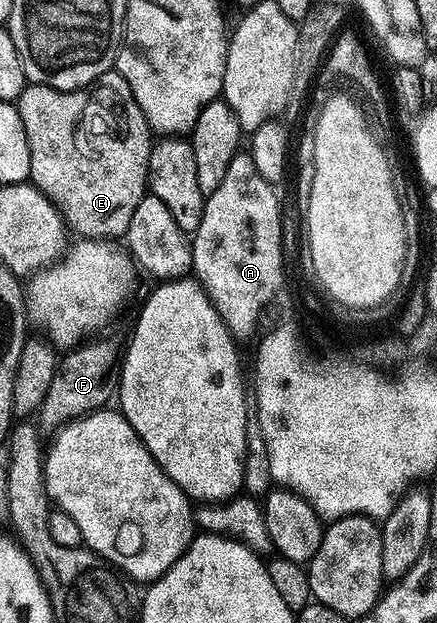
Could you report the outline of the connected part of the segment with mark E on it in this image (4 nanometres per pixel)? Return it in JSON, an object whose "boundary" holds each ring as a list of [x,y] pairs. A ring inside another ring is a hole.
{"boundary":[[[111,70],[102,76],[99,80],[94,81],[89,90],[79,90],[76,92],[61,92],[55,88],[49,88],[43,84],[27,83],[26,89],[20,94],[20,98],[16,101],[18,113],[20,114],[20,122],[24,122],[24,134],[28,134],[28,154],[30,155],[30,179],[29,183],[40,191],[58,207],[58,212],[62,219],[66,221],[67,229],[71,233],[79,232],[79,237],[87,240],[105,240],[109,241],[110,236],[125,237],[128,230],[128,222],[132,222],[132,213],[135,212],[136,206],[140,206],[140,202],[148,195],[148,158],[150,157],[150,149],[152,147],[152,133],[148,122],[144,118],[144,114],[136,109],[136,98],[132,98],[132,90],[128,86],[128,82],[118,75],[117,71]],[[89,108],[128,108],[130,113],[126,112],[94,112],[89,116],[86,111]],[[93,128],[99,128],[98,136],[102,140],[122,140],[122,144],[86,144],[86,139],[90,136]]]}

